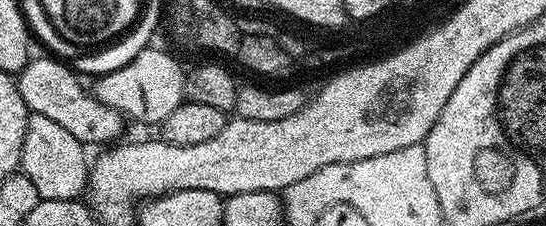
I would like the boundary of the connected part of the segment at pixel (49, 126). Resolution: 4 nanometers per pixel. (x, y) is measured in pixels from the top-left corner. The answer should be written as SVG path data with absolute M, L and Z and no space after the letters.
M30 112L27 119L27 131L23 135L20 172L31 179L35 191L39 191L41 200L67 199L78 200L86 192L89 183L90 158L85 158L86 146L81 144L71 131L59 123L47 119L47 115Z

